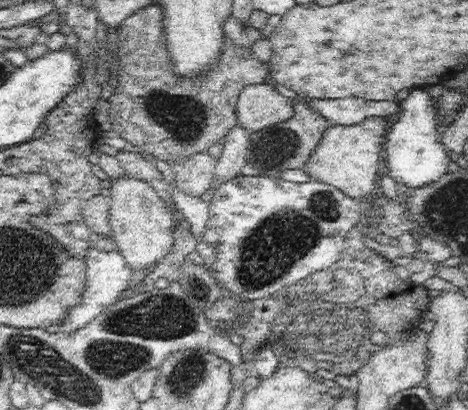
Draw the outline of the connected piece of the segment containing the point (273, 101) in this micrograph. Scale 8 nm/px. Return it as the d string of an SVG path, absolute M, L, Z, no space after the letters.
M268 84L246 85L236 102L237 124L252 135L292 118L291 100Z

